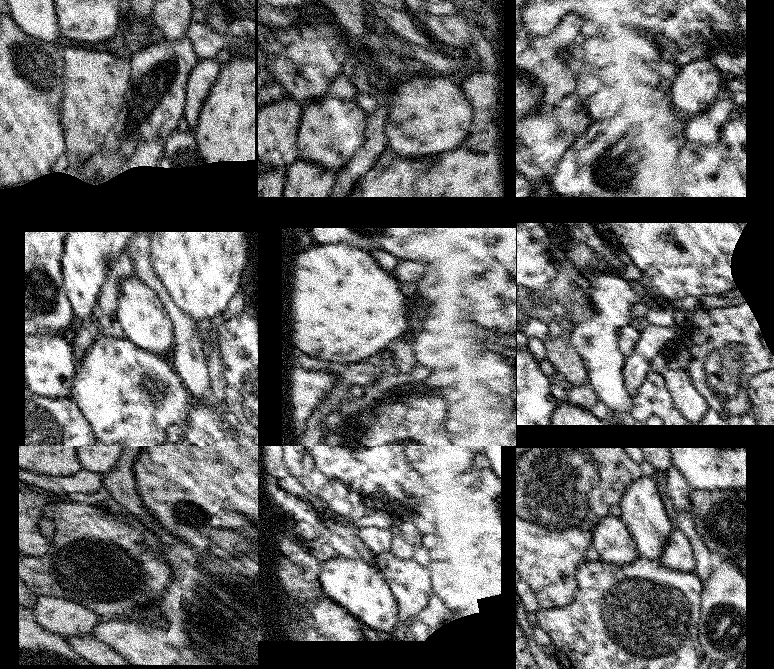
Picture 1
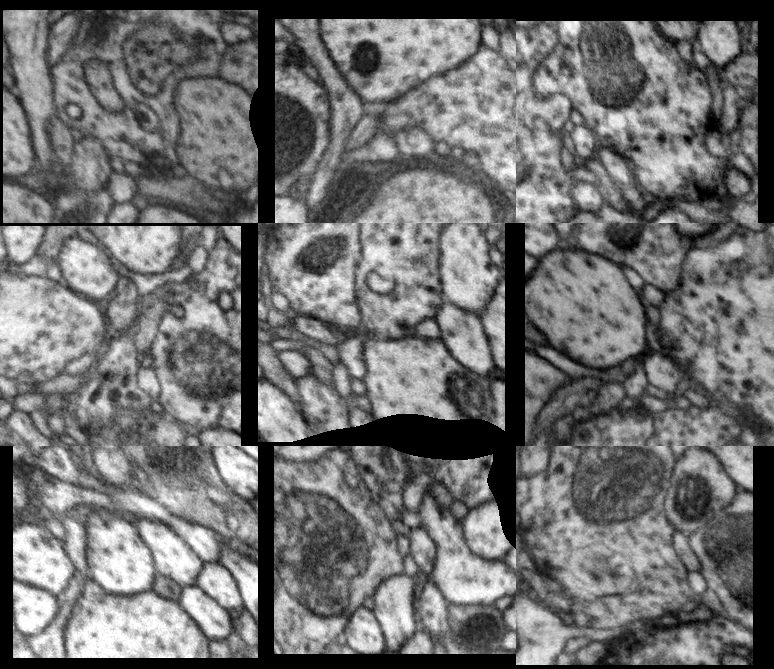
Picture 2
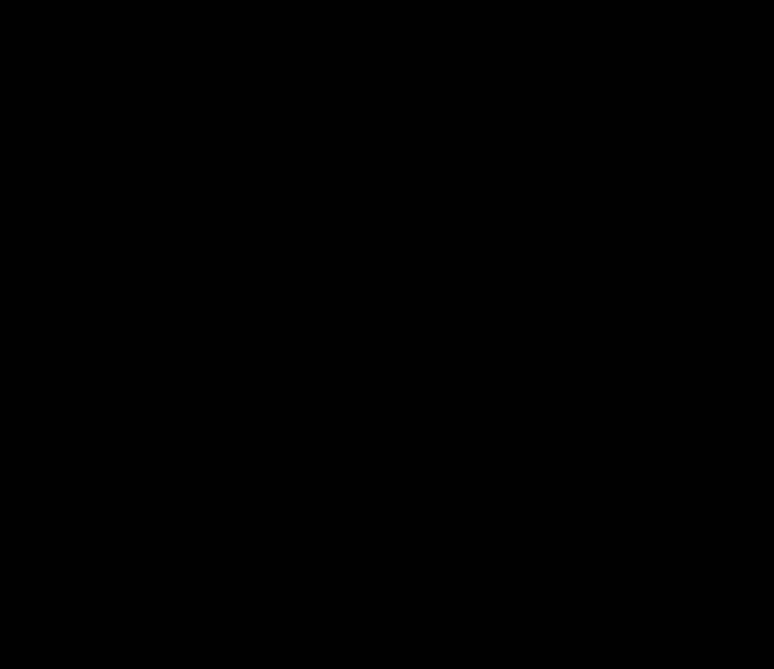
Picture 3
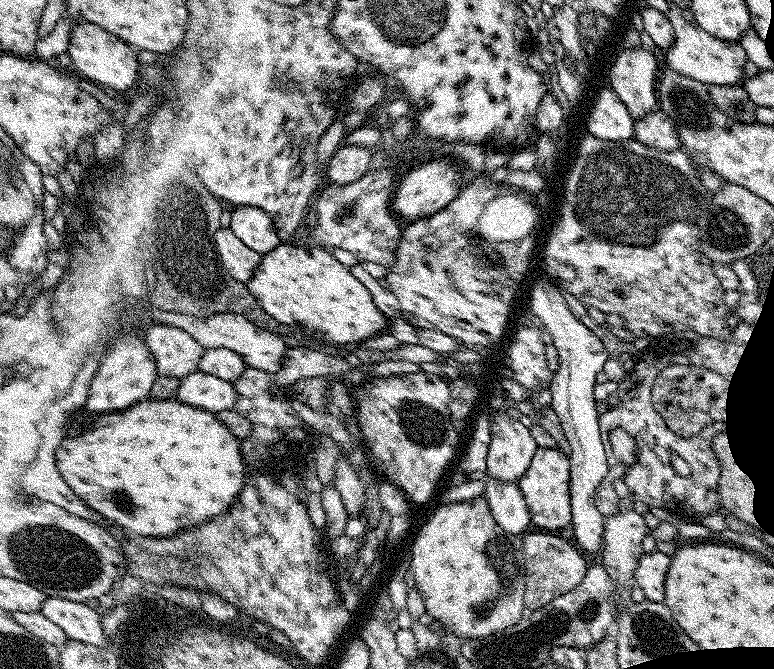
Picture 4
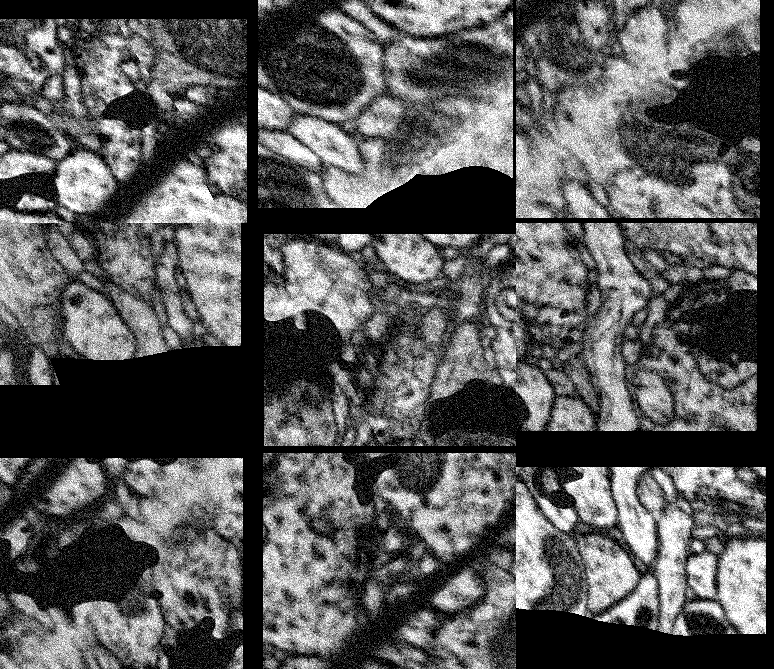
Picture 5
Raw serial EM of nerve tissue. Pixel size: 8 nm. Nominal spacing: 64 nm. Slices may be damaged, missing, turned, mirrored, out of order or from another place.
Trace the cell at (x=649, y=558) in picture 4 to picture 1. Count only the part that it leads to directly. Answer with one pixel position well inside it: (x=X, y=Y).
(x=199, y=84)

